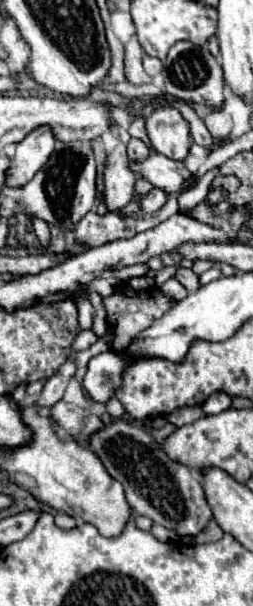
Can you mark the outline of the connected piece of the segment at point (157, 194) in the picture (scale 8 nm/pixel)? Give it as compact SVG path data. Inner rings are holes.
M153 187L145 197L133 197L133 201L139 201L141 207L143 207L143 211L153 213L153 211L157 211L157 209L163 207L163 203L167 201L167 195L169 195L167 191Z

